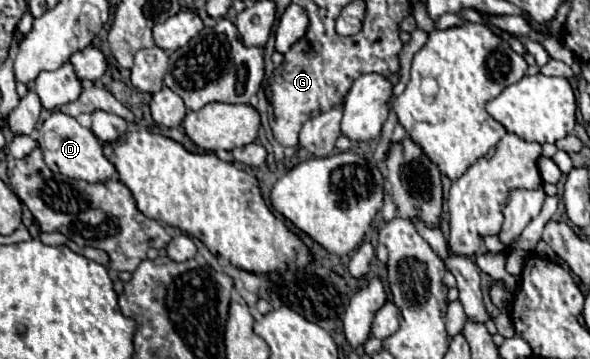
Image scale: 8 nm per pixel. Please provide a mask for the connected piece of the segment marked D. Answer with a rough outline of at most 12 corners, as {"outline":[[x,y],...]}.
{"outline":[[53,112],[39,130],[45,164],[97,184],[117,174],[99,138]]}

